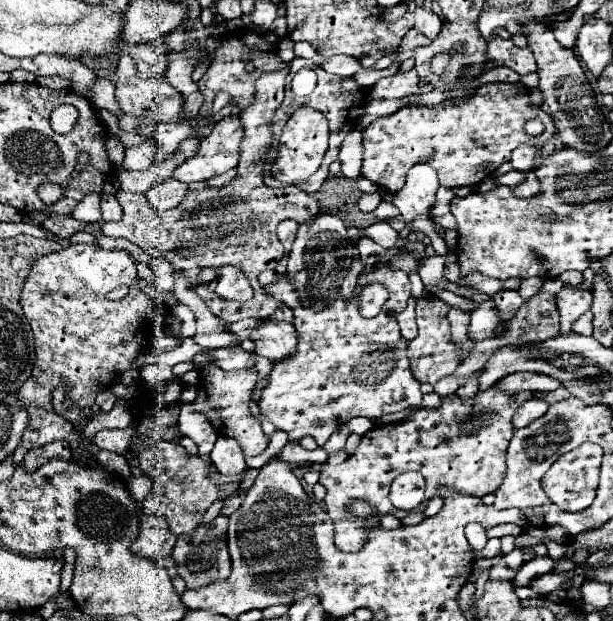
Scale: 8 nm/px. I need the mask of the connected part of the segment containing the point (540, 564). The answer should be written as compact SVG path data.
M534 556L532 560L524 562L524 566L518 570L518 574L514 576L514 584L516 586L528 586L534 576L550 572L552 566L554 566L554 560L550 556Z

